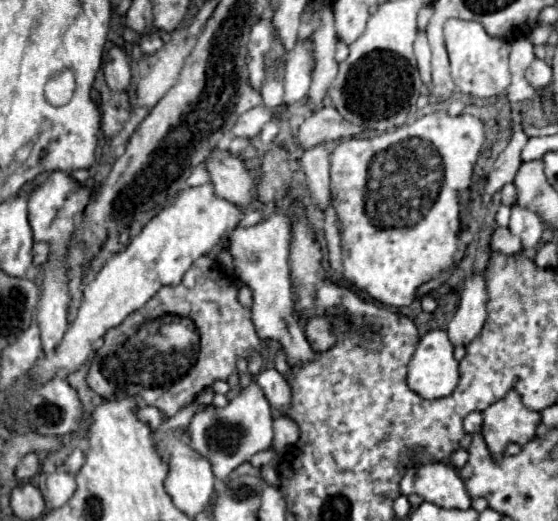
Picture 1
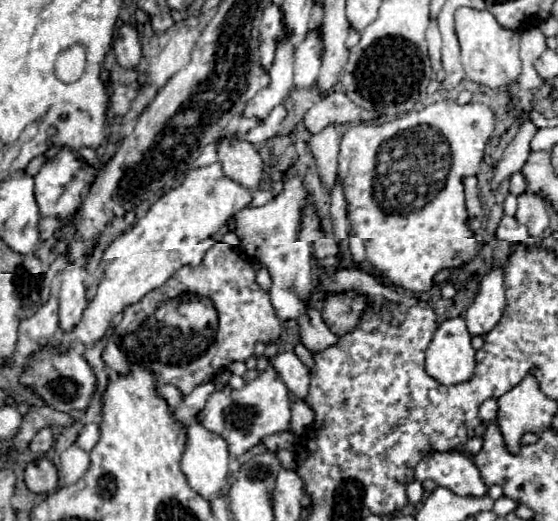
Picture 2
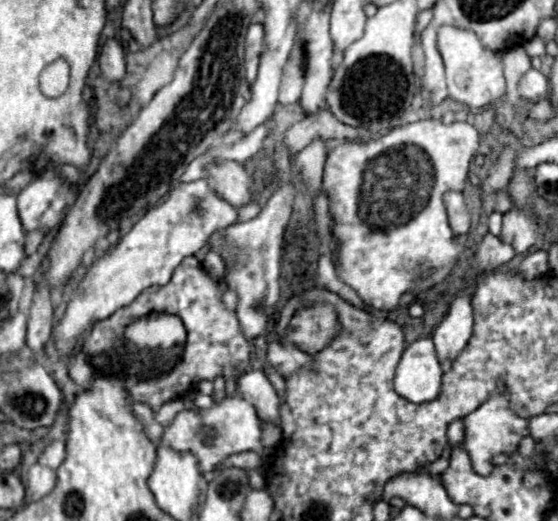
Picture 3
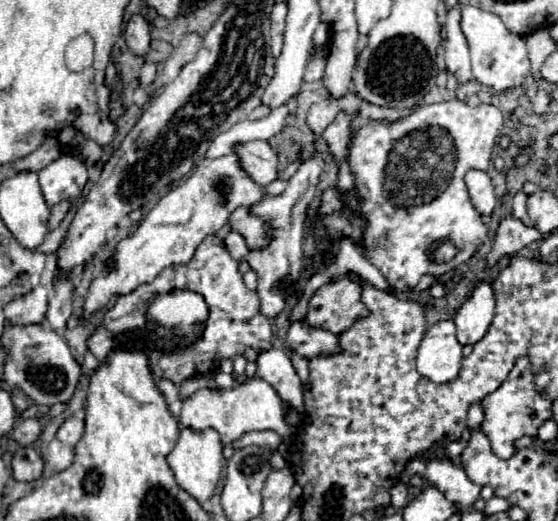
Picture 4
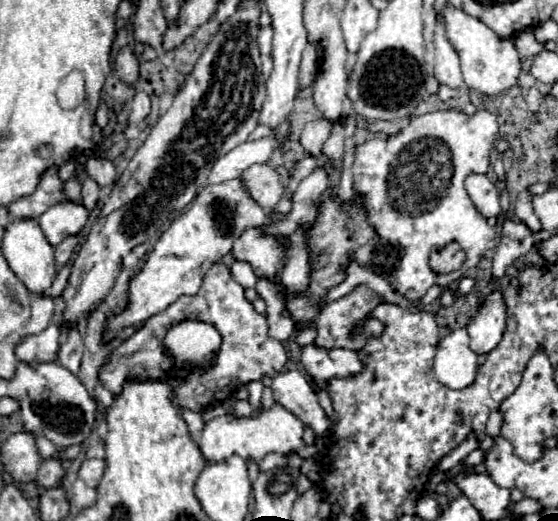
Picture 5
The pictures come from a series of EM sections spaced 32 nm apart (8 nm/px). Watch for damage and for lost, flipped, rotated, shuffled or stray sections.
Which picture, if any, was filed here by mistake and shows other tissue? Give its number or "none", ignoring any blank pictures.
none

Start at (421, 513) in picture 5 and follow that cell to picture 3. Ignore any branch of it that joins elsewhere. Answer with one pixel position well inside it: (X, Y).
(382, 510)

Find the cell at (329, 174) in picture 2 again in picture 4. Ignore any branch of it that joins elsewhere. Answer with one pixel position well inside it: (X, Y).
(338, 134)

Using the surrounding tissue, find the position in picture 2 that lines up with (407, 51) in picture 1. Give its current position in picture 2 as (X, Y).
(418, 37)

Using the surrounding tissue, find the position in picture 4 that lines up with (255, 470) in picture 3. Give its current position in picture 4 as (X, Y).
(275, 448)

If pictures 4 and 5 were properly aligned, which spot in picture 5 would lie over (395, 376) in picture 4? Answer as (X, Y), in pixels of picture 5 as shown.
(412, 387)

